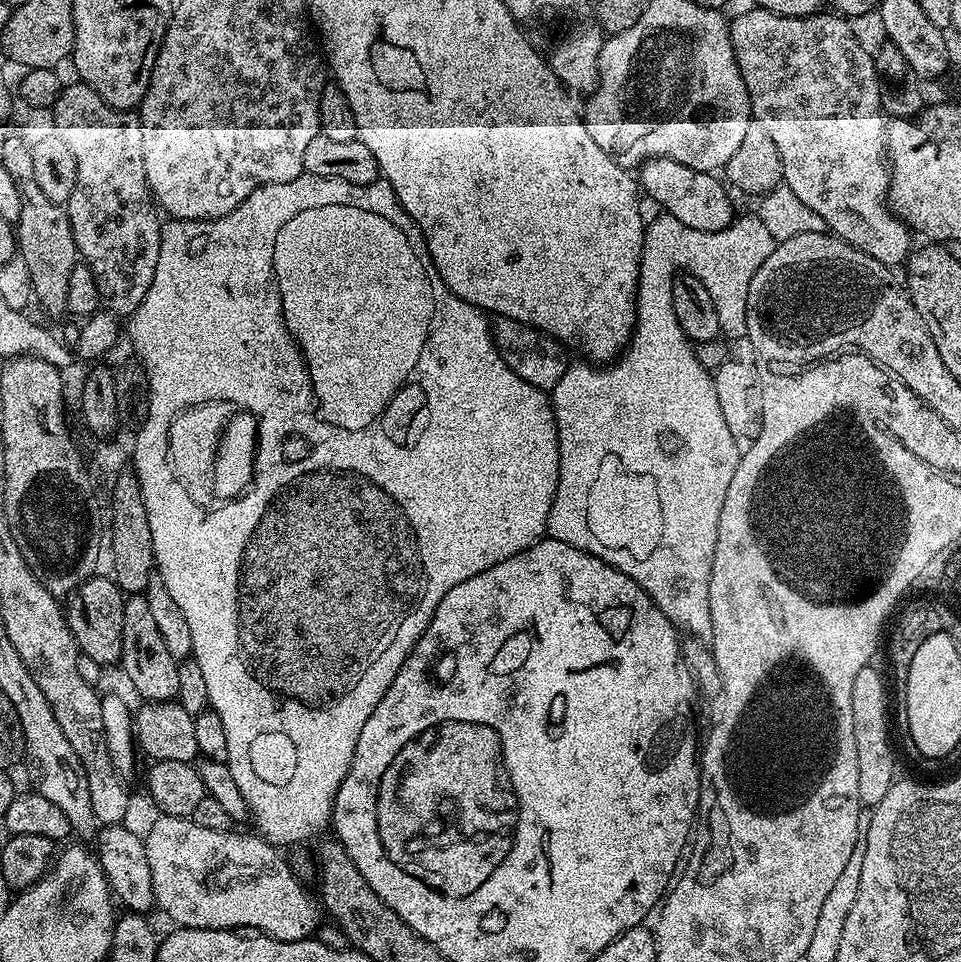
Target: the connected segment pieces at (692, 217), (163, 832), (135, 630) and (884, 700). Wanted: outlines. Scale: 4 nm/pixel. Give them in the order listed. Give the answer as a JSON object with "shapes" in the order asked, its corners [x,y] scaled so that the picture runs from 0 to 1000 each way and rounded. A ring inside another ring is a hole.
{"shapes":[[[[688,162],[671,166],[664,176],[664,191],[673,207],[675,204],[681,211],[688,212],[691,215],[688,217],[694,223],[706,227],[706,231],[722,239],[736,241],[759,237],[768,225],[768,219],[758,205],[759,196],[752,190],[749,192],[745,185],[742,180],[718,177],[718,173],[710,173],[710,168]]],[[[170,846],[163,849],[149,875],[156,896],[156,913],[160,913],[161,943],[168,944],[180,956],[180,962],[189,965],[256,965],[298,979],[322,976],[330,968],[330,937],[320,932],[319,925],[312,920],[313,912],[305,905],[303,897],[294,894],[278,873],[266,867],[257,869],[249,863],[213,863],[199,850]]],[[[149,617],[134,619],[129,625],[125,690],[133,702],[138,717],[147,723],[147,729],[184,727],[186,689],[179,683],[177,676],[173,676],[173,666],[170,665],[156,635],[156,626]]],[[[912,692],[893,696],[889,705],[889,771],[893,775],[893,830],[896,837],[911,838],[933,810],[932,786],[924,774],[924,715]]]]}

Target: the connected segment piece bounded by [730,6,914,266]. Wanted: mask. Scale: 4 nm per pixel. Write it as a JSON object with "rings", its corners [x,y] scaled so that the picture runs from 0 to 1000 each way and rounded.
{"rings":[[[779,7],[779,12],[771,17],[762,17],[760,28],[762,30],[762,47],[768,64],[768,73],[772,73],[772,85],[776,85],[776,94],[780,98],[780,110],[783,123],[788,129],[792,129],[801,138],[805,152],[810,152],[810,160],[816,166],[815,190],[829,203],[830,209],[847,218],[854,226],[861,240],[867,245],[872,245],[882,254],[887,254],[893,260],[905,264],[914,272],[925,277],[940,275],[950,261],[950,242],[944,233],[928,218],[924,210],[924,185],[926,172],[924,169],[924,129],[922,117],[918,111],[918,84],[916,76],[912,73],[912,64],[908,55],[902,54],[891,43],[887,29],[877,16],[866,10],[854,10],[846,17],[811,17],[796,8]]]}

